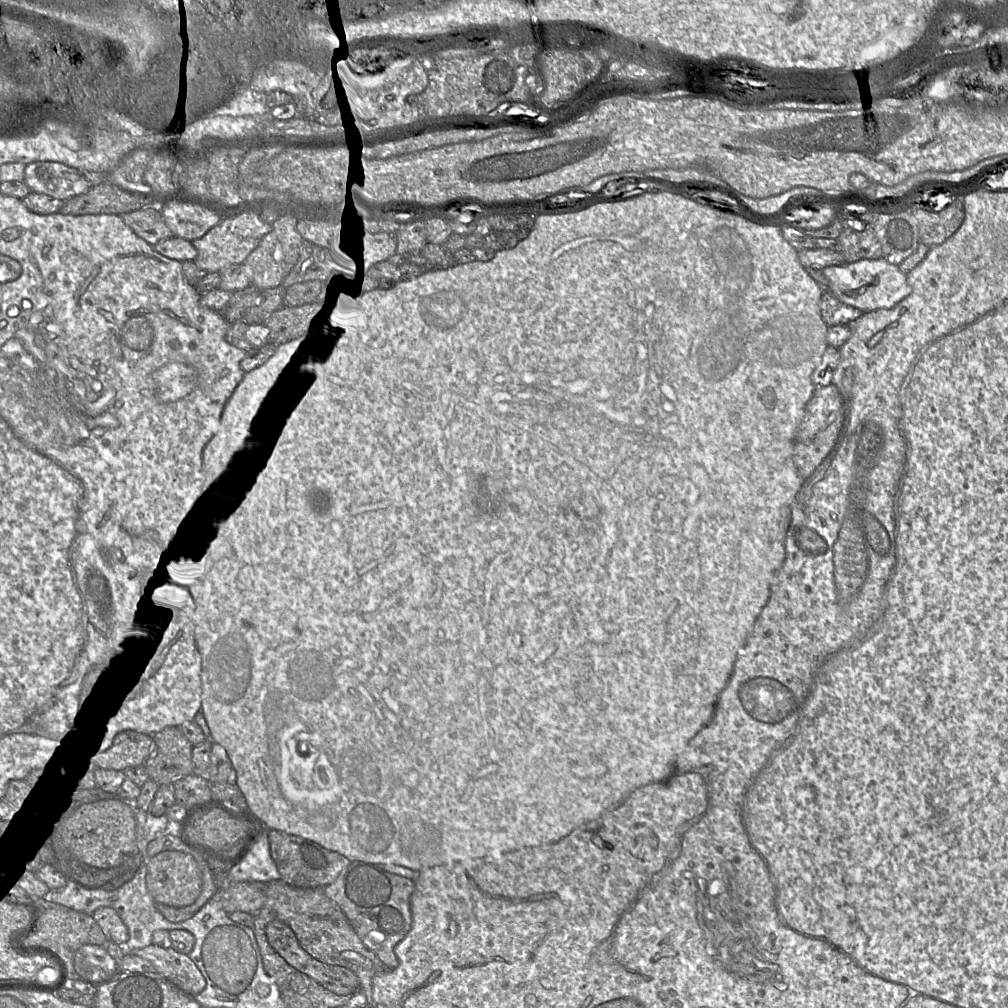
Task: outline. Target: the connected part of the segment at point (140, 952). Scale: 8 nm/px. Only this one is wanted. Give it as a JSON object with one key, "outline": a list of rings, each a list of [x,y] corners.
{"outline":[[[151,943],[131,953],[150,961],[156,972],[190,996],[197,996],[206,986],[204,976],[189,955],[172,947],[165,949]]]}

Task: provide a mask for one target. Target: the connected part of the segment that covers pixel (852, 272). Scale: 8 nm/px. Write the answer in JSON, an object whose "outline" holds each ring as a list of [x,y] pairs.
{"outline":[[[883,257],[829,266],[823,270],[823,273],[827,279],[825,291],[833,294],[842,303],[863,313],[893,308],[912,291],[907,274],[898,265],[889,263]]]}

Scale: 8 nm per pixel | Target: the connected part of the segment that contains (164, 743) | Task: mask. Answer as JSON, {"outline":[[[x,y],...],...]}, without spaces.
{"outline":[[[168,726],[153,735],[154,753],[146,760],[150,778],[159,785],[173,784],[196,771],[192,743],[179,727]]]}

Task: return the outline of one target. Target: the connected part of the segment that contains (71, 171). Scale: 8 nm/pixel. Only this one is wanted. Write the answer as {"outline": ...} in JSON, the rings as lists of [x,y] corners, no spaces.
{"outline":[[[34,162],[25,167],[24,182],[32,192],[63,201],[87,192],[92,182],[81,170],[59,162]]]}

